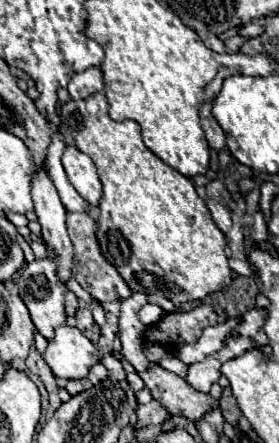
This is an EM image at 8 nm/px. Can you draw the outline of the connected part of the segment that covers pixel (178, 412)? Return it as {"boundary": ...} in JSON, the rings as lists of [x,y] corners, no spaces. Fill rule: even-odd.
{"boundary":[[[153,366],[139,376],[149,388],[153,400],[157,400],[171,416],[185,416],[197,424],[205,414],[219,408],[219,402],[211,394],[195,392],[181,376],[159,366]]]}

